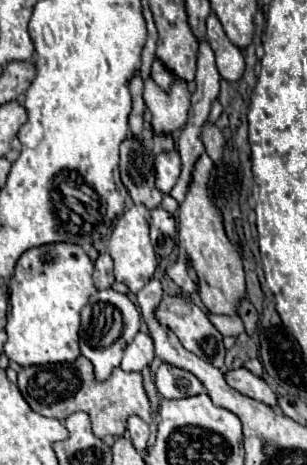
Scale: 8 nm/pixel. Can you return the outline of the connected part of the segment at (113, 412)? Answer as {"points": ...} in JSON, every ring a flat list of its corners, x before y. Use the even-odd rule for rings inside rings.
{"points":[[78,356,74,362,64,364,22,368,22,372,18,372,18,388,24,400,30,404,30,408,42,416,66,420,70,414,78,410,90,414,92,430,98,438,122,436,126,430,126,420,132,414,140,416,148,424,152,422,152,410,140,372,124,372,122,368,116,368,106,382,98,382,94,378,92,362,84,356]]}

